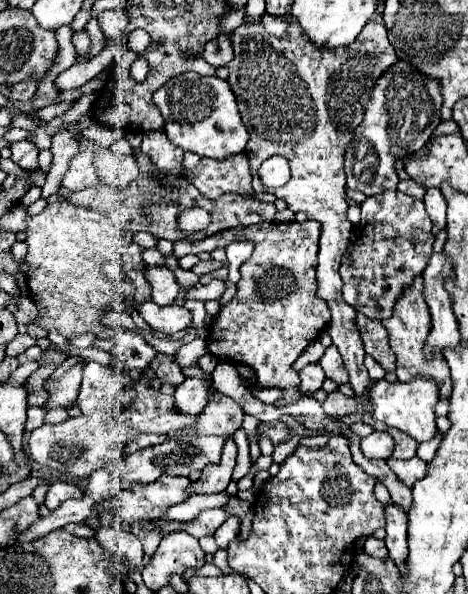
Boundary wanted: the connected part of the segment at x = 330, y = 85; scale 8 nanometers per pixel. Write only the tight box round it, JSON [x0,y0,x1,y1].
[226,18,398,430]

